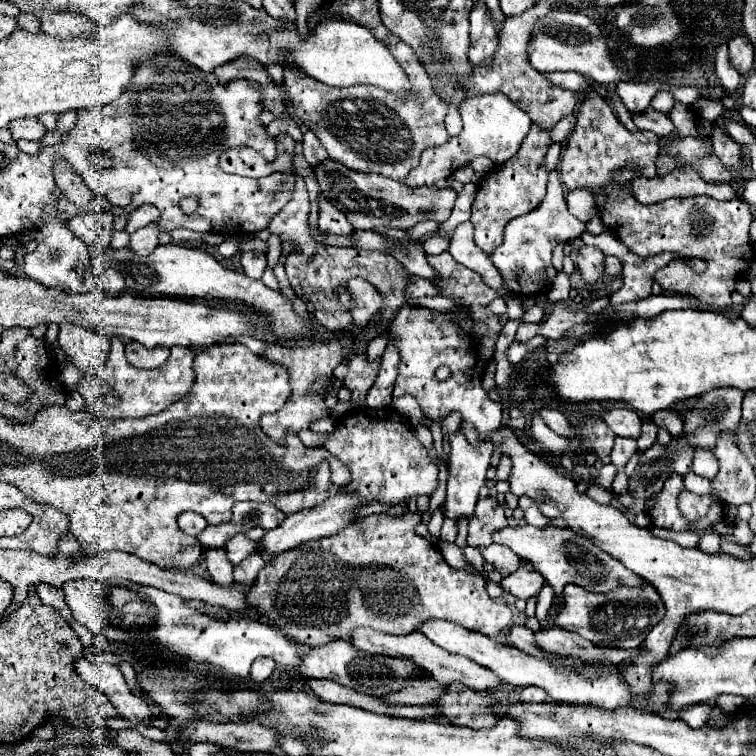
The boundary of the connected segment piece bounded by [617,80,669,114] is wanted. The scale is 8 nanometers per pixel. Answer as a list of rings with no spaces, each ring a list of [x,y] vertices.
[[[619,82],[617,84],[617,94],[621,102],[627,106],[629,112],[643,112],[649,106],[649,100],[655,96],[655,92],[665,90],[669,82],[649,82],[649,84],[637,84],[637,82]]]

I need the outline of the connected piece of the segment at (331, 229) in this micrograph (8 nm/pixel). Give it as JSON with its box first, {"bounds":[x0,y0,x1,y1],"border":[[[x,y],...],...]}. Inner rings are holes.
{"bounds":[319,198,353,236],"border":[[[319,198],[319,228],[325,234],[341,234],[349,236],[353,232],[353,226],[347,222],[345,214],[339,208],[333,208],[327,200]]]}

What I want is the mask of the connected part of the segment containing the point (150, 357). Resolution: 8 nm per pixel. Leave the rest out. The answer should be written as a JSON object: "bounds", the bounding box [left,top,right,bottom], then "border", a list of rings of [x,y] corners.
{"bounds":[125,342,169,370],"border":[[[127,342],[125,356],[127,356],[127,362],[133,364],[135,368],[153,370],[153,368],[161,368],[167,362],[169,348],[145,348],[137,342]]]}

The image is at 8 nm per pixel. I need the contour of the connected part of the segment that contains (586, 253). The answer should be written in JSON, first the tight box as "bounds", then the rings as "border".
{"bounds":[577,246,605,284],"border":[[[583,246],[577,252],[577,268],[587,284],[597,282],[605,274],[605,254],[597,246]]]}

